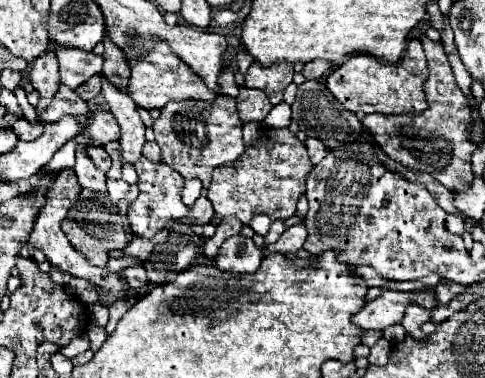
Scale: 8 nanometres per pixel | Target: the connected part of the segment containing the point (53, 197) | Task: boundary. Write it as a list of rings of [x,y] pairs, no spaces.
[[[61,170],[59,176],[53,178],[53,184],[51,184],[51,188],[49,188],[47,194],[45,194],[43,208],[39,210],[39,216],[37,216],[37,220],[35,220],[33,232],[31,232],[31,236],[29,236],[29,246],[41,250],[41,252],[47,256],[47,260],[49,260],[53,266],[61,268],[63,272],[69,272],[71,276],[85,278],[85,280],[91,282],[91,264],[89,264],[81,254],[77,254],[77,252],[71,248],[69,240],[65,238],[65,234],[63,234],[63,230],[61,230],[61,220],[67,216],[69,208],[79,202],[81,190],[83,190],[83,186],[79,184],[77,174],[75,174],[73,170]]]

